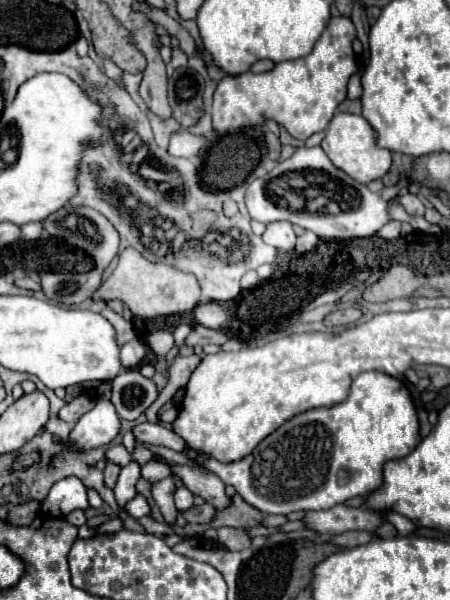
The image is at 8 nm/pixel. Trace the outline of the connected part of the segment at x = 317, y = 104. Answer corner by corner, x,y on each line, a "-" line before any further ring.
331,16
325,32
315,44
309,56
275,64
273,70
239,76
225,76
213,94
211,120
217,134
229,130
241,130
267,120
283,126
293,138
307,140
315,132
327,128
337,106
347,98
347,82
357,72
355,52
351,42
355,40
355,24
349,16

